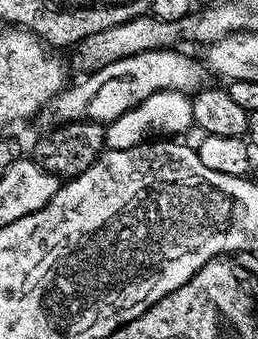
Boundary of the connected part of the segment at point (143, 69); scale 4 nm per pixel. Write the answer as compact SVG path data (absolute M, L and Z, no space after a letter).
M177 48L153 49L137 53L131 57L120 59L111 65L105 65L100 70L91 72L83 79L79 85L71 84L62 92L55 95L51 101L36 114L36 121L46 125L42 127L57 127L59 125L69 125L72 121L88 121L91 123L109 123L124 115L134 105L138 105L142 100L148 99L154 92L163 92L171 89L187 95L197 94L198 90L207 84L208 70L201 60L189 57L186 53L177 53Z

